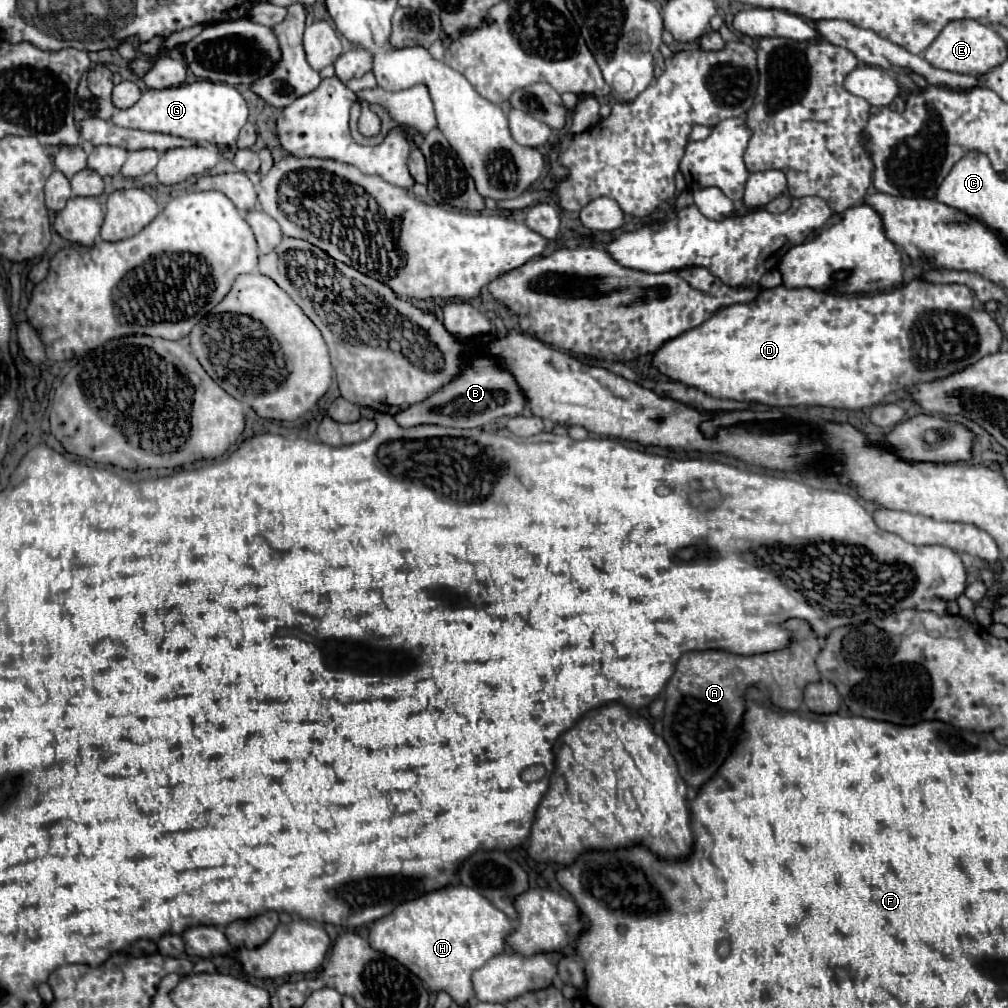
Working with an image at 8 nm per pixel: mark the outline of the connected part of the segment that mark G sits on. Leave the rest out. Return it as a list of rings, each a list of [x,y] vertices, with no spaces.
[[[196,81],[170,89],[146,89],[136,105],[124,111],[116,111],[112,121],[118,127],[142,129],[154,133],[170,133],[176,137],[192,139],[196,143],[212,145],[234,145],[238,131],[248,119],[248,105],[236,87],[228,83]]]

